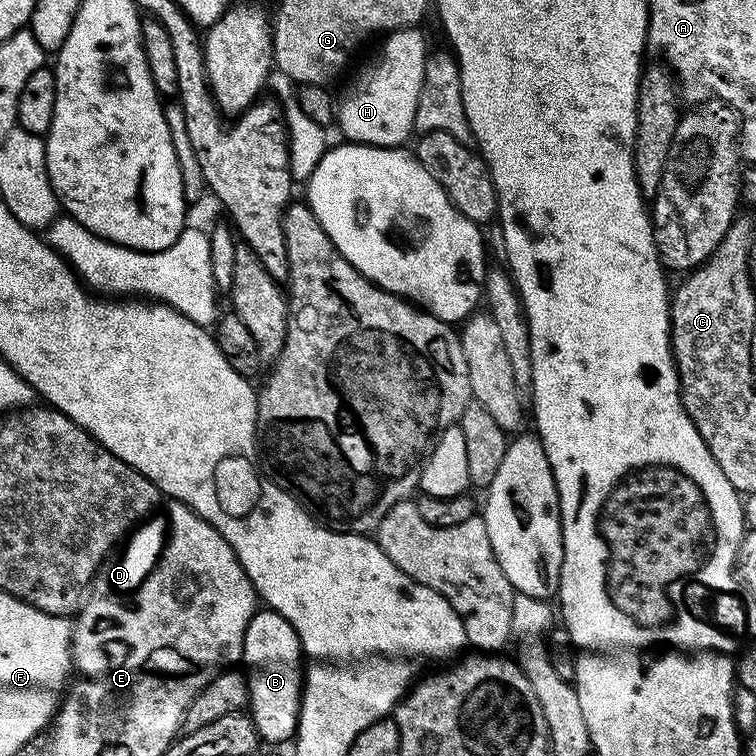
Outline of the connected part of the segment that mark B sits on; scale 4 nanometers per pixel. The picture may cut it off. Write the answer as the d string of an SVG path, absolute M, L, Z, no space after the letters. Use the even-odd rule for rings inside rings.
M259 609L247 626L243 652L243 663L249 665L249 668L246 668L248 710L256 732L266 744L291 741L300 720L300 698L306 671L306 657L300 649L300 639L294 626L290 626L290 622L282 618L282 614L272 609Z

